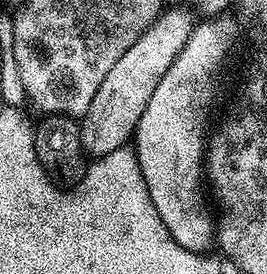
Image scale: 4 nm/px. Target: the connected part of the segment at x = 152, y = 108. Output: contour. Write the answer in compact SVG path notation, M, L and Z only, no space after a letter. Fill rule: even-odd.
M210 23L197 24L184 44L182 52L175 62L162 75L162 82L154 87L154 95L150 95L150 103L146 103L144 118L138 123L134 134L134 152L142 179L146 183L146 191L150 191L150 199L158 211L160 221L166 223L166 231L174 235L174 239L191 253L203 254L214 245L214 217L204 210L204 201L200 198L202 189L202 162L206 157L206 111L212 93L212 79L219 69L226 53L226 41L221 33Z

